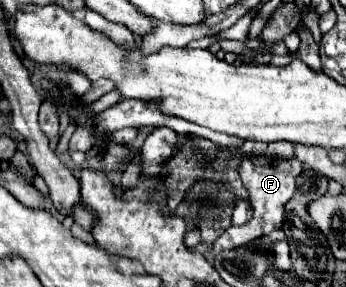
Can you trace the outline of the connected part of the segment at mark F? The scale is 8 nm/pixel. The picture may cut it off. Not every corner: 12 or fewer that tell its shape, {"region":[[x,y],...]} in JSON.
{"region":[[246,157],[240,177],[252,219],[210,247],[230,251],[282,227],[302,163]]}

